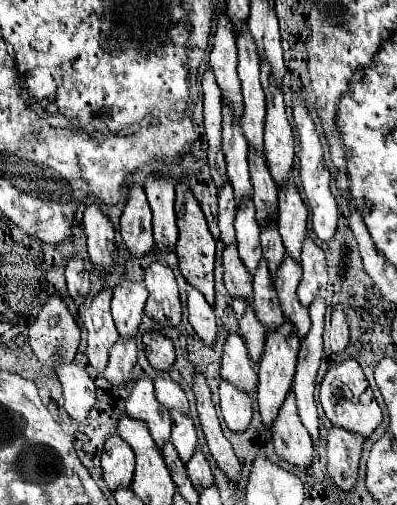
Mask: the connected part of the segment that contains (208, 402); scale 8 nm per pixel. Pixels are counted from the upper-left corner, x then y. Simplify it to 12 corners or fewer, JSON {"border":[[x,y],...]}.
{"border":[[201,372],[193,382],[201,428],[219,468],[233,482],[239,464],[223,436],[211,390]]}

